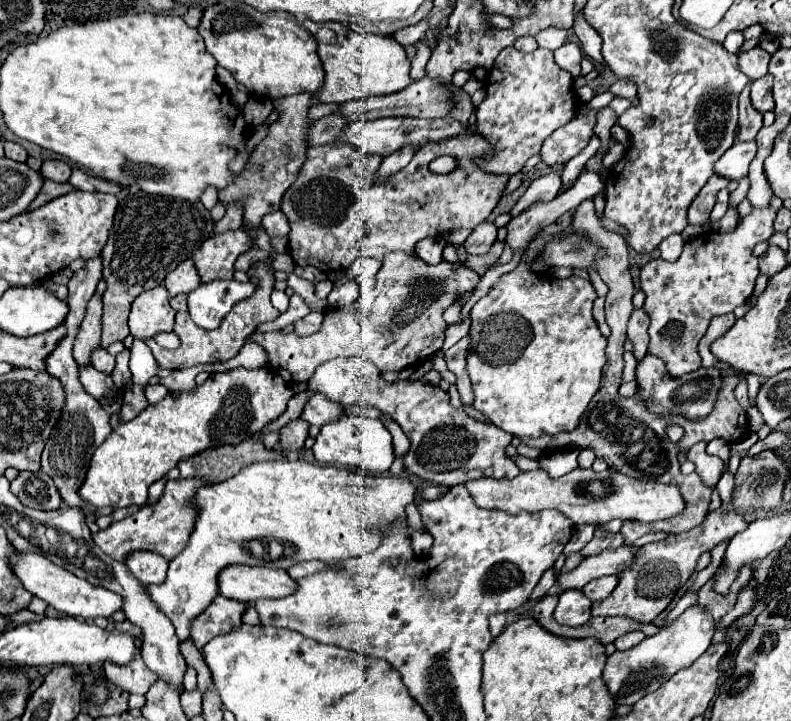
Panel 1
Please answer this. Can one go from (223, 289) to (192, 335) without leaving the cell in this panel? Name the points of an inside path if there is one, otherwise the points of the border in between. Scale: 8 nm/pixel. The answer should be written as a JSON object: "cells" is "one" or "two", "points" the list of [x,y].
{"cells":"two","points":[[187,311],[190,313],[196,326],[203,328],[205,331],[217,330],[237,303],[250,299],[250,296],[255,295],[256,284],[250,281]]}

